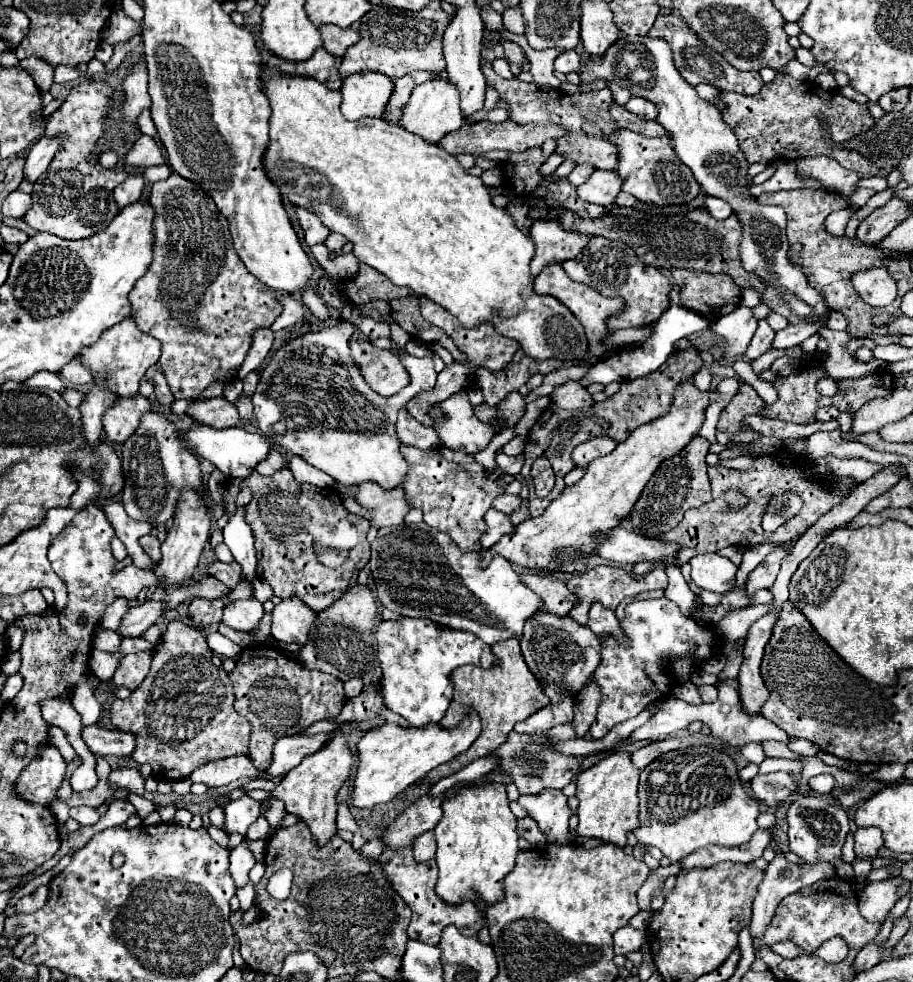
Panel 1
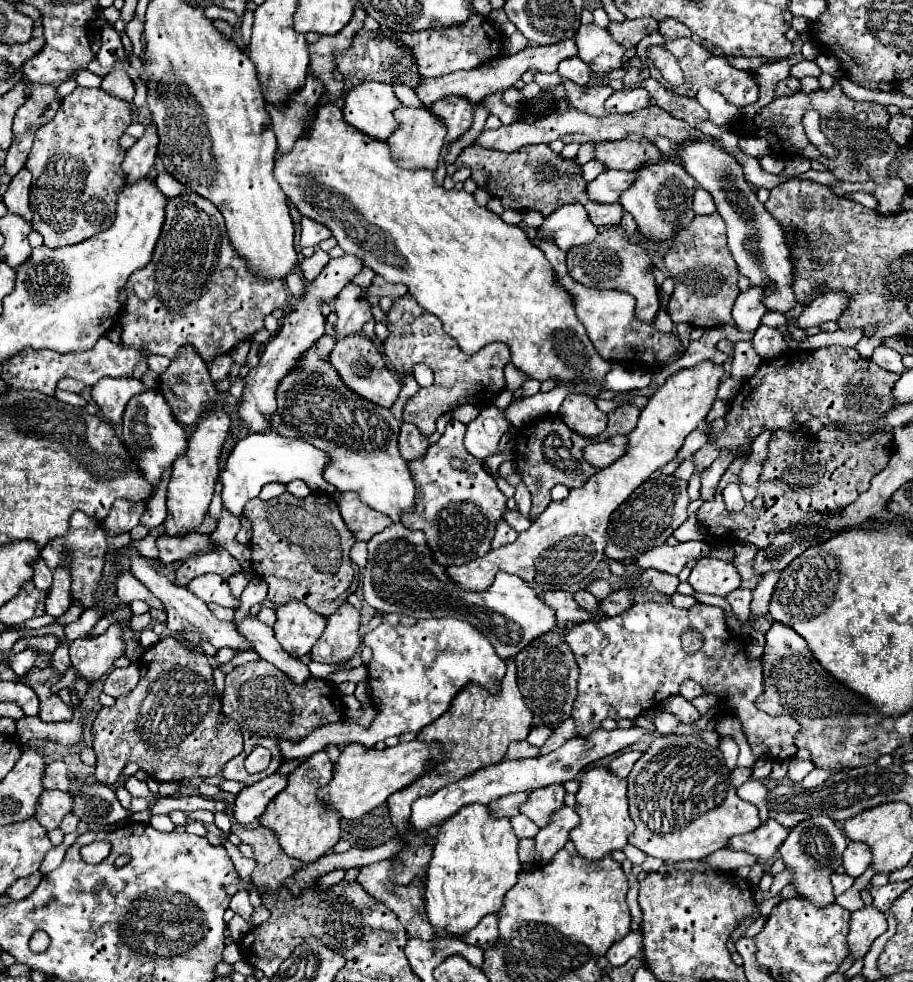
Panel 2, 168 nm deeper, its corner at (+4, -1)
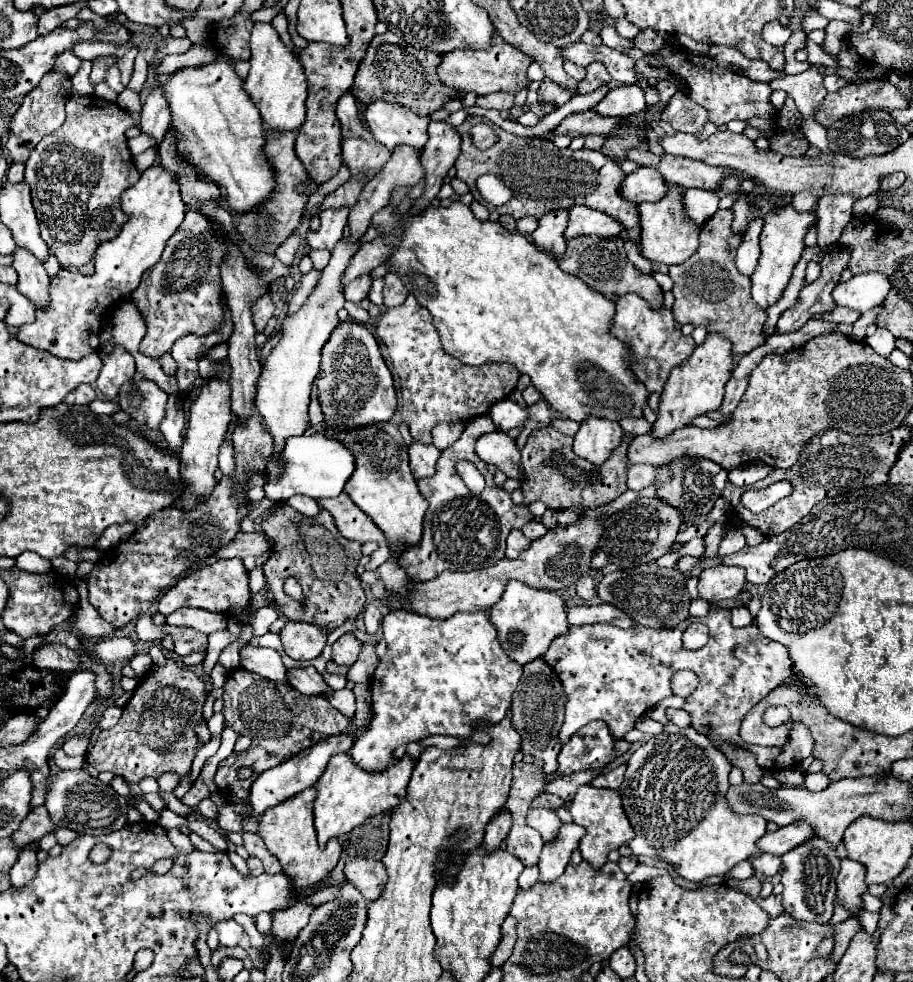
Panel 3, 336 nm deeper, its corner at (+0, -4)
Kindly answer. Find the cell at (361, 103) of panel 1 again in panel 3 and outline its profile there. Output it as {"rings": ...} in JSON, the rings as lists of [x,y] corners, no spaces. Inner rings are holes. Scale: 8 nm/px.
{"rings":[[[381,100],[369,104],[365,108],[365,120],[375,140],[389,152],[393,152],[399,144],[407,144],[415,152],[421,152],[427,144],[427,126],[431,118],[413,116],[413,112],[407,112],[407,108],[399,108],[397,104]]]}

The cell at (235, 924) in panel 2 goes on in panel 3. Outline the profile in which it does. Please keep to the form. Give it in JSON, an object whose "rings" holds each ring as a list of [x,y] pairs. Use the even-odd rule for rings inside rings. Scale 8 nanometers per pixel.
{"rings":[[[221,920],[219,924],[215,924],[215,932],[219,936],[221,946],[237,946],[243,928],[235,920]]]}

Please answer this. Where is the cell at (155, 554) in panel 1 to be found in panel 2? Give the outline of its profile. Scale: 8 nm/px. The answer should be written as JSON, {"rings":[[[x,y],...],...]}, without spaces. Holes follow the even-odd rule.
{"rings":[[[191,533],[191,537],[157,537],[157,549],[159,549],[159,563],[173,563],[179,559],[187,559],[191,553],[213,549],[209,535]]]}

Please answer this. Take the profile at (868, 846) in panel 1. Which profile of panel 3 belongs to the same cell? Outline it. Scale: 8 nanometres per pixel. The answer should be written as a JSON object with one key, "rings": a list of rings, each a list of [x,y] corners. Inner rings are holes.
{"rings":[[[843,858],[841,860],[841,870],[837,874],[837,892],[835,892],[835,902],[841,904],[847,912],[849,918],[855,918],[863,910],[863,900],[861,896],[867,892],[865,884],[865,868],[863,864]]]}

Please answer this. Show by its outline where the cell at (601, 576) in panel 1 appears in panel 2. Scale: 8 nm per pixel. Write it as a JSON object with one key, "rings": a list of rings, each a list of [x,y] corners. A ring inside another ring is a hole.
{"rings":[[[593,579],[593,581],[589,581],[589,585],[585,589],[589,593],[593,593],[599,601],[603,601],[605,597],[609,597],[613,593],[613,585],[609,581],[605,581],[605,579]]]}

